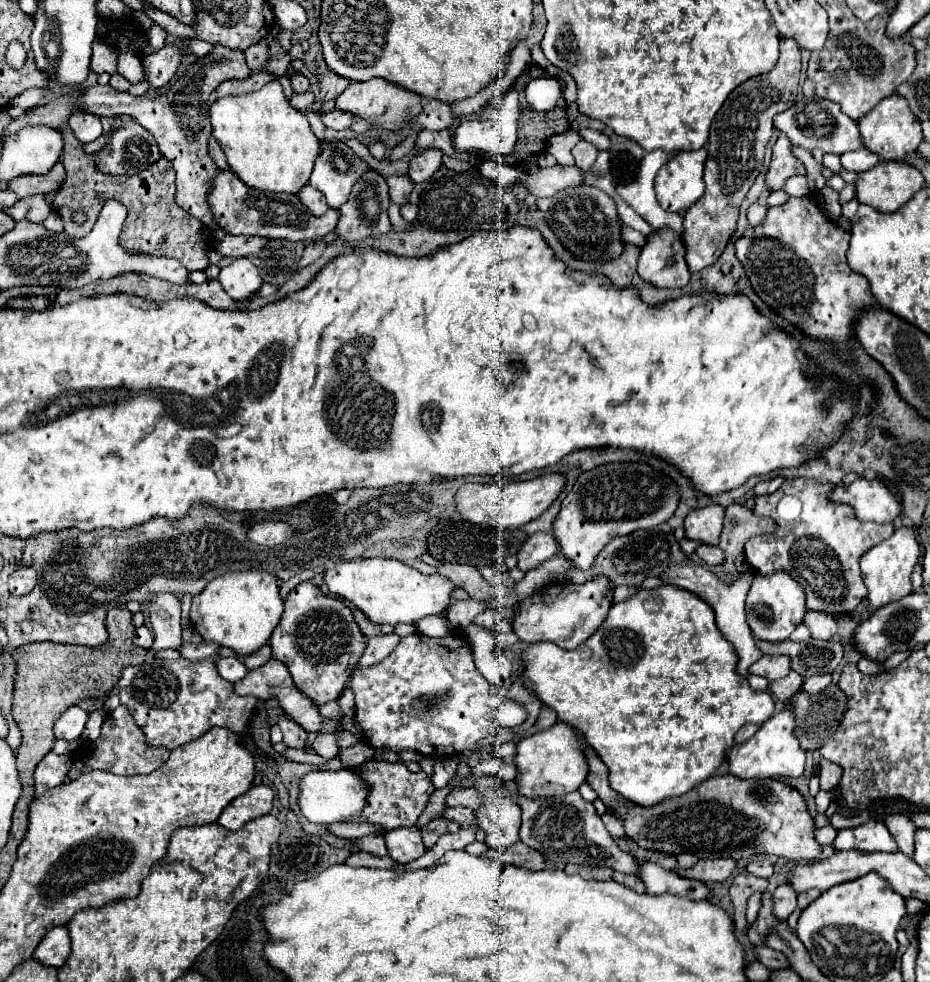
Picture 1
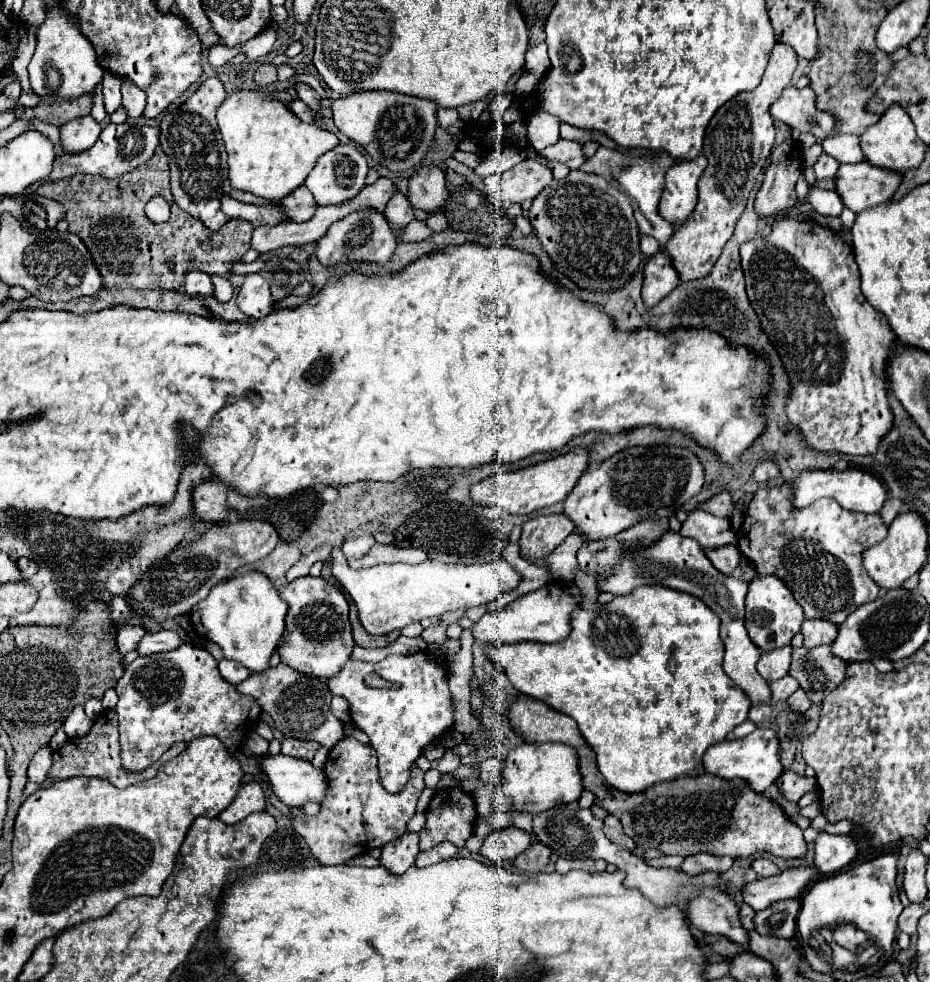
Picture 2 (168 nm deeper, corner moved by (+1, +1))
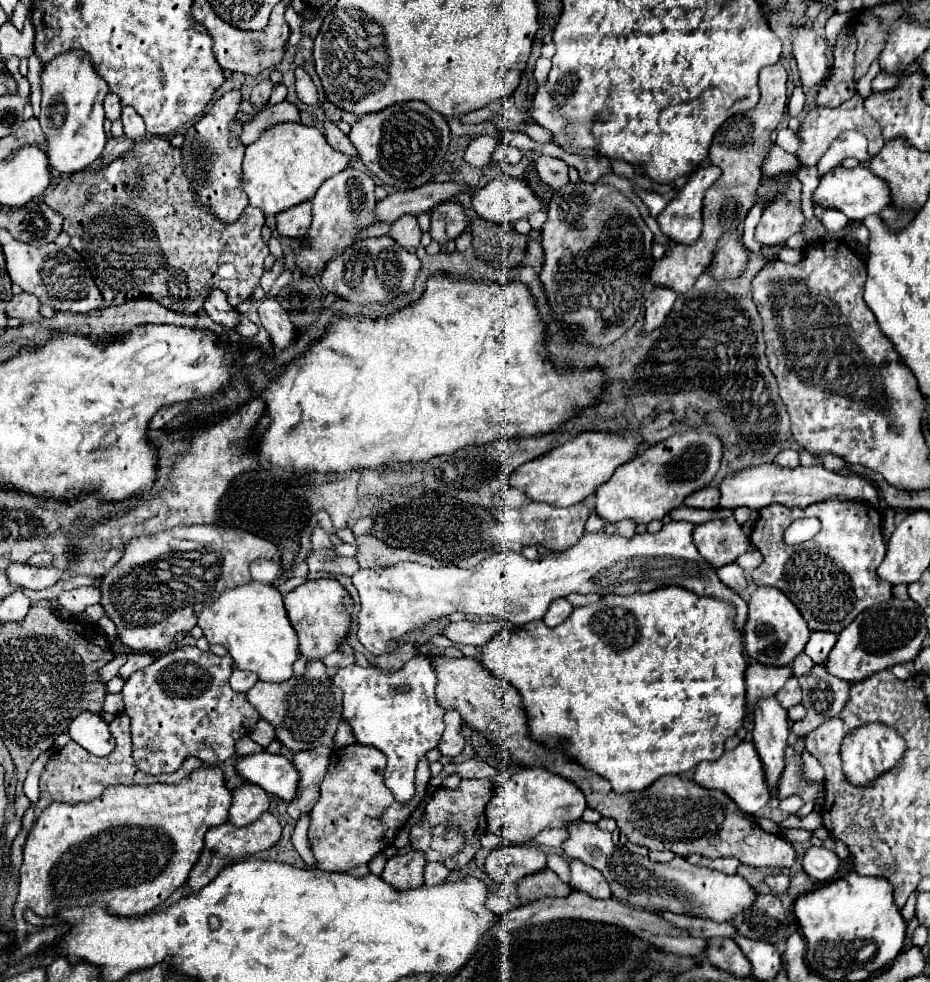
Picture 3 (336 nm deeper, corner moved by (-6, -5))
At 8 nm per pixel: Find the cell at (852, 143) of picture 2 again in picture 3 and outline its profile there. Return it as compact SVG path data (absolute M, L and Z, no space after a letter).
M846 131L842 133L832 145L830 149L822 155L822 159L818 161L818 175L826 175L830 169L834 169L842 159L846 157L854 157L860 163L868 163L870 155L866 151L866 137L858 131Z

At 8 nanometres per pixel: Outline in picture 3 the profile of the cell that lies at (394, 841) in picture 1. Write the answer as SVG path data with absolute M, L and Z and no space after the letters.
M408 851L404 855L396 853L394 857L388 859L384 871L380 877L396 889L408 889L408 887L418 887L424 883L422 871L426 865L424 851Z

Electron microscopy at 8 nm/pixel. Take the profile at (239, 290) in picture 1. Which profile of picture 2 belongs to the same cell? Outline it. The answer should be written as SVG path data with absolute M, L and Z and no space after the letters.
M259 273L245 275L243 287L237 295L237 305L251 319L267 317L273 311L273 297L269 291L269 283L265 281L263 275Z

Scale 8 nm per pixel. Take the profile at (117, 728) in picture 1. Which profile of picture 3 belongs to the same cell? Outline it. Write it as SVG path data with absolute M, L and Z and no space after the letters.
M120 713L114 717L114 721L110 723L110 733L116 741L116 747L110 755L106 757L94 757L92 753L88 753L86 749L82 749L78 743L70 741L66 747L58 749L52 757L50 763L46 765L46 771L42 773L40 779L40 799L36 801L36 817L42 813L42 809L46 805L50 805L52 801L66 801L66 803L80 803L80 801L90 801L96 799L98 795L102 795L102 791L110 785L152 785L152 783L174 783L180 781L182 777L188 777L196 767L202 765L200 759L196 757L188 757L182 767L170 775L158 775L158 777L150 777L150 775L142 775L142 771L138 771L132 763L132 741L130 741L130 719Z

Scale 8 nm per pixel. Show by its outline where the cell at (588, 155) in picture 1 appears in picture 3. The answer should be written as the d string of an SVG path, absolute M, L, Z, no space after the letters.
M552 155L536 157L536 171L538 171L538 177L544 183L552 185L554 189L568 183L568 165L566 165L566 161L562 161L558 157L552 157Z

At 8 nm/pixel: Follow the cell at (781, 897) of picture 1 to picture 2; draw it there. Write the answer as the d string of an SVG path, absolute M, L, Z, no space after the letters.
M797 899L775 901L767 909L755 913L755 931L759 935L773 935L781 939L791 939L795 933L795 917L799 913Z

